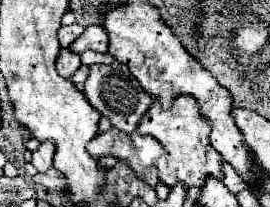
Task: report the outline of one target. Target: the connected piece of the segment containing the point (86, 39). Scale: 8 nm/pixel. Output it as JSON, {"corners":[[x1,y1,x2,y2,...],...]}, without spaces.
{"corners":[[99,25,87,27,83,31,83,35,69,45,69,49,73,53,77,53,77,55,83,53,83,51,87,51,87,49,93,49,97,53,107,53,107,47,109,47,109,37,107,37,105,29,99,27]]}

